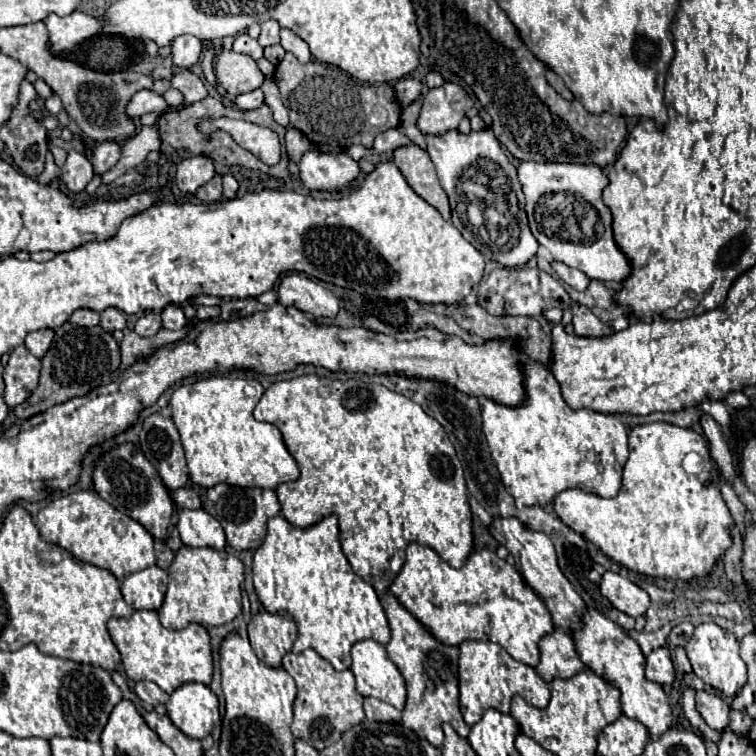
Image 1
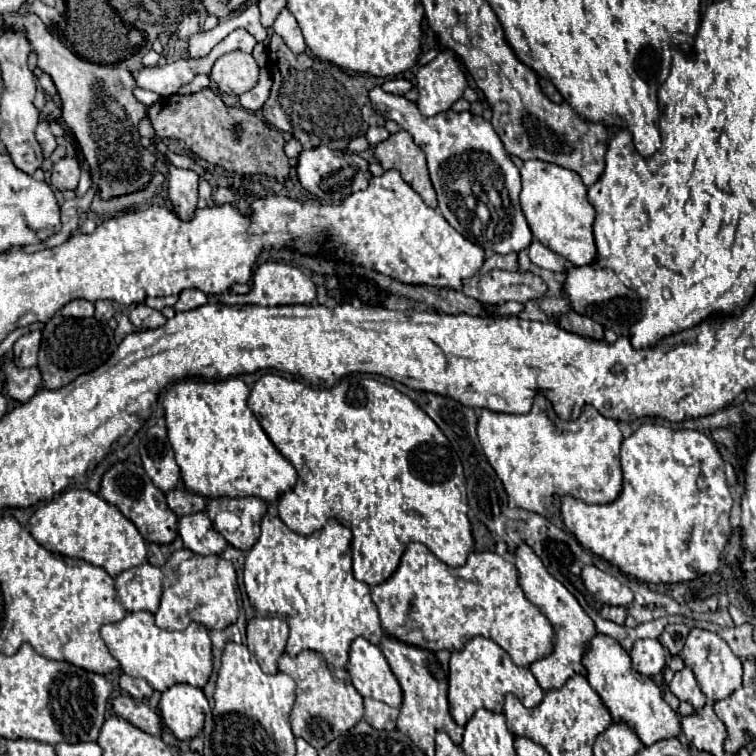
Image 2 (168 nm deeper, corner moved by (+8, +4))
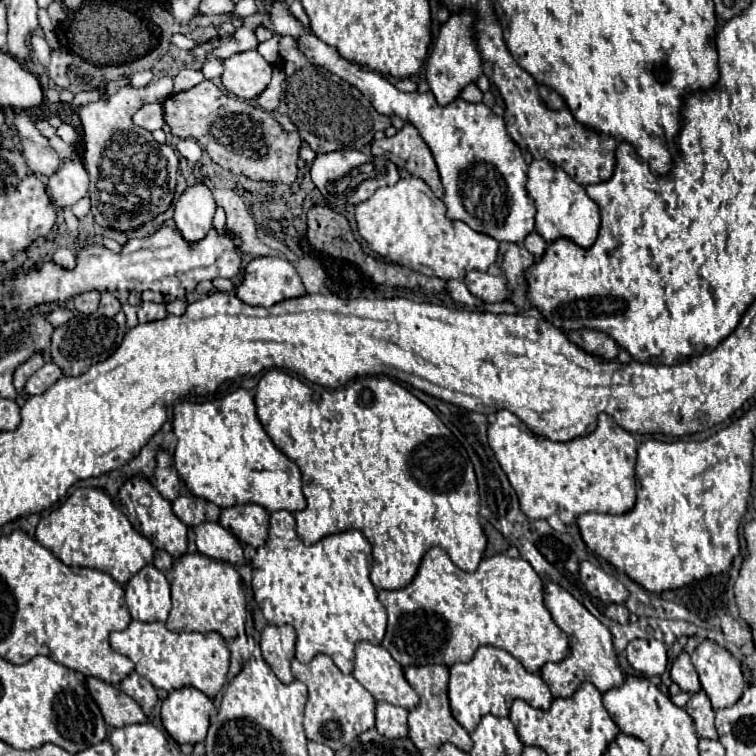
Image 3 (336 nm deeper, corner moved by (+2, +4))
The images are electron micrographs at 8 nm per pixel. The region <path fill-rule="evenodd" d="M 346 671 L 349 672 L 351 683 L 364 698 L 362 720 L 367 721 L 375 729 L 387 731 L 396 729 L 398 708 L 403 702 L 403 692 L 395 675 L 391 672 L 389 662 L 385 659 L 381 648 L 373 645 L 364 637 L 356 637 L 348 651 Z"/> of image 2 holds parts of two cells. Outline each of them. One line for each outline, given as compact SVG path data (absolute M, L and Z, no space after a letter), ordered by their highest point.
M356 637L348 651L346 671L363 698L371 697L400 708L403 702L401 686L379 646L364 637Z
M371 697L364 698L364 713L362 720L367 721L371 727L379 730L391 731L396 729L398 708L391 707L383 701Z

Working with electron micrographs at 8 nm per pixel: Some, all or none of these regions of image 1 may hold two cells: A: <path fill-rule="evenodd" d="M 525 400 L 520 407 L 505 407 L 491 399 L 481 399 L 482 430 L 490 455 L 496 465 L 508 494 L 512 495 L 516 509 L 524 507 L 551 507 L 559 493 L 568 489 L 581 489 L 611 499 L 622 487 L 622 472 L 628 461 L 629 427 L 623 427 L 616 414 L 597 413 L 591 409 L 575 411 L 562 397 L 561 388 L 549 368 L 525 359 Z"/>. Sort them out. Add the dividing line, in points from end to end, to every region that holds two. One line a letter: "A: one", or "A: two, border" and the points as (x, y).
A: one

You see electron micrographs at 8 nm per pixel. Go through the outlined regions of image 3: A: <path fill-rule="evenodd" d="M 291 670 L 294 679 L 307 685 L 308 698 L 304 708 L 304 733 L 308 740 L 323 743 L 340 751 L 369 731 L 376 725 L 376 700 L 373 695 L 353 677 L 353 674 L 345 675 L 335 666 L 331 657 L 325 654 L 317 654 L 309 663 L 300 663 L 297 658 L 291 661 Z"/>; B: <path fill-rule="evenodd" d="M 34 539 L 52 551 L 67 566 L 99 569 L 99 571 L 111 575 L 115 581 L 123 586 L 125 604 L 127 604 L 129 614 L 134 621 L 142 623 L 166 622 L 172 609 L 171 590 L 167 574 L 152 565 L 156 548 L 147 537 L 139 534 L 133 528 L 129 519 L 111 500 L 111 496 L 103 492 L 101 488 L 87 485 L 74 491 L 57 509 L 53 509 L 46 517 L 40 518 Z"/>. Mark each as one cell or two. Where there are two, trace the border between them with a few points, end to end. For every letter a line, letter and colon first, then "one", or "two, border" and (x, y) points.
A: one
B: two, border (151, 564), (148, 563), (143, 566), (123, 586)

